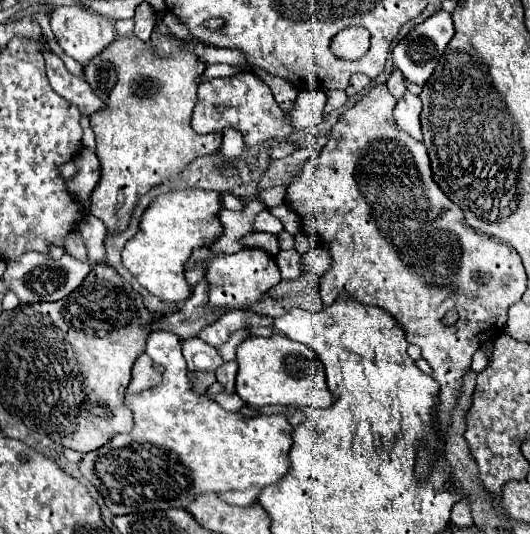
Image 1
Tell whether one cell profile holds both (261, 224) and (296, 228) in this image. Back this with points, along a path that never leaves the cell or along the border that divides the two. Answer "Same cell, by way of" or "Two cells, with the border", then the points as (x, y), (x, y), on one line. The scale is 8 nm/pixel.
Two cells, with the border (270, 209), (270, 212), (274, 216), (276, 216), (276, 218), (278, 218), (280, 222), (282, 222), (283, 229)

